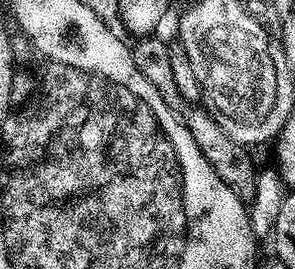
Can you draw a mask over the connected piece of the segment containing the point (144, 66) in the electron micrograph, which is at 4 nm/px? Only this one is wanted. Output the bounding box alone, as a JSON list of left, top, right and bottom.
[131,38,258,201]

